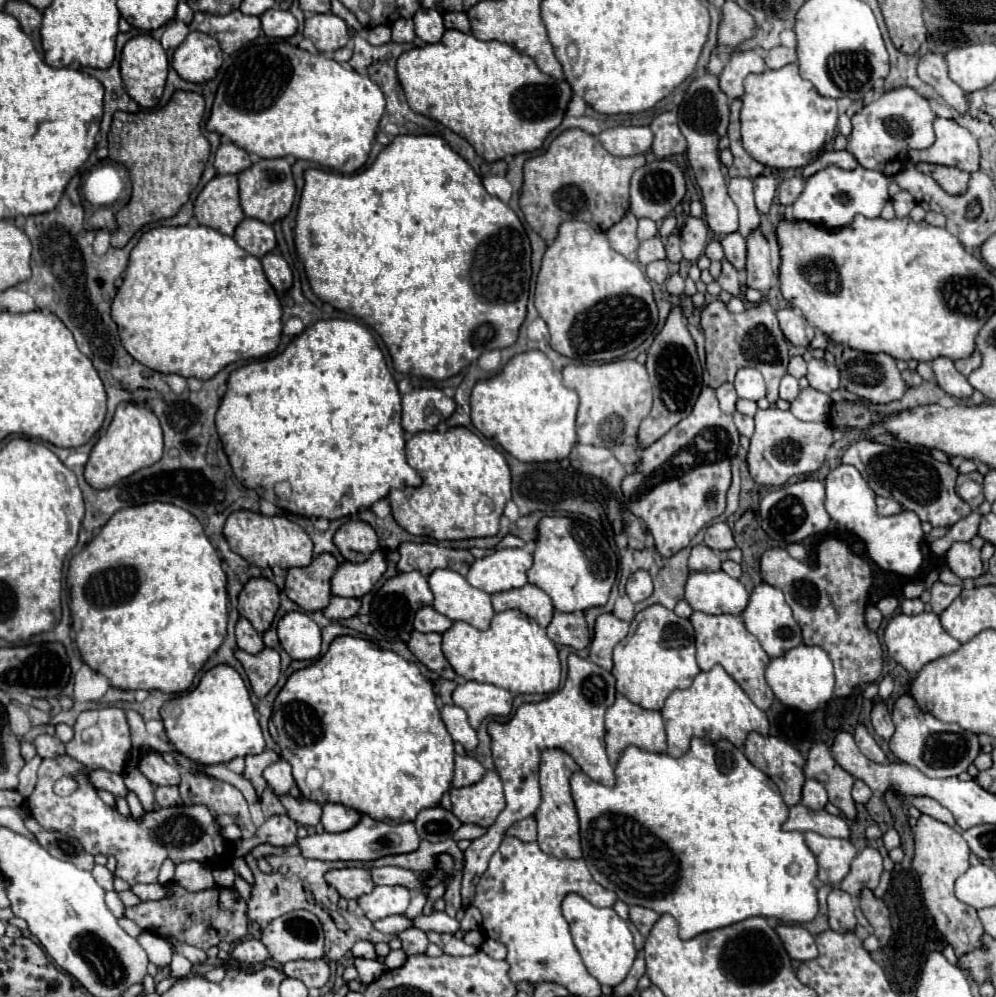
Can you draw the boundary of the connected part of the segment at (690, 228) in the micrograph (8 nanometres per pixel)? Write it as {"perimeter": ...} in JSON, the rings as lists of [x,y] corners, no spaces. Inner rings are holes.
{"perimeter":[[[688,217],[686,225],[680,231],[680,239],[682,239],[684,259],[686,261],[696,261],[704,253],[704,249],[706,249],[708,225],[702,219]]]}

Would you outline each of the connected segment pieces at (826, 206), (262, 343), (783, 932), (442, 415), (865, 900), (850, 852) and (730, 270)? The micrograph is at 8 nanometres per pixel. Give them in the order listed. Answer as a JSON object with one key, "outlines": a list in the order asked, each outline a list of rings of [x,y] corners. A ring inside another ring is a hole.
{"outlines":[[[[826,167],[806,179],[806,187],[802,195],[792,205],[794,221],[808,221],[812,225],[824,227],[828,231],[836,231],[840,227],[848,227],[856,215],[864,215],[868,219],[880,217],[882,207],[888,201],[888,177],[870,171],[864,167],[856,167],[852,171],[844,171],[838,167]]],[[[156,227],[148,233],[144,233],[138,241],[138,245],[132,249],[130,253],[130,263],[126,269],[126,279],[122,283],[122,287],[118,289],[114,303],[112,303],[112,319],[118,325],[120,331],[120,339],[124,349],[142,365],[158,371],[158,373],[176,373],[182,377],[196,377],[200,381],[212,379],[218,371],[222,371],[226,365],[236,363],[236,361],[248,361],[248,359],[260,359],[266,357],[270,353],[274,353],[280,345],[280,335],[282,335],[282,305],[280,299],[276,297],[276,291],[272,289],[272,285],[268,283],[262,263],[260,259],[248,255],[242,247],[238,247],[238,243],[228,237],[218,233],[216,229],[210,227]]],[[[778,925],[778,935],[782,937],[782,943],[792,959],[796,961],[810,961],[818,955],[814,937],[800,925]]],[[[414,389],[402,395],[402,427],[408,433],[434,431],[440,421],[446,421],[456,411],[454,399],[446,397],[440,389]]],[[[864,889],[860,895],[860,907],[862,907],[862,913],[866,915],[866,919],[870,921],[872,929],[874,929],[872,933],[880,941],[880,947],[886,947],[892,931],[890,931],[890,915],[888,915],[884,901],[876,899],[872,891]]],[[[804,833],[806,845],[818,861],[818,879],[822,883],[838,885],[850,871],[852,859],[858,855],[856,847],[848,839],[822,837],[818,833]]],[[[722,261],[722,273],[718,277],[718,283],[724,291],[732,293],[734,297],[740,297],[742,293],[742,287],[740,287],[740,277],[738,277],[738,271],[728,263],[728,261]]]]}

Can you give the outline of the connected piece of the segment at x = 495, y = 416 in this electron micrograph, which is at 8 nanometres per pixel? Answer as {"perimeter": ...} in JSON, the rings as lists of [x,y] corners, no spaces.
{"perimeter":[[[526,351],[514,355],[502,373],[488,381],[476,383],[472,397],[472,423],[488,439],[494,439],[504,451],[522,463],[546,463],[562,461],[576,445],[576,419],[578,419],[578,395],[562,385],[560,373],[552,367],[550,359],[542,351]]]}

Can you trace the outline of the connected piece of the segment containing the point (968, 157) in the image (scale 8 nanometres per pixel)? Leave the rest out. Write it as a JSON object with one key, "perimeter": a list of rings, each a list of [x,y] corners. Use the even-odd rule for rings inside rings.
{"perimeter":[[[938,117],[934,121],[934,131],[936,131],[936,143],[930,149],[910,153],[912,163],[924,161],[924,163],[956,167],[968,173],[978,171],[980,149],[976,137],[968,129],[960,127],[956,121]]]}

